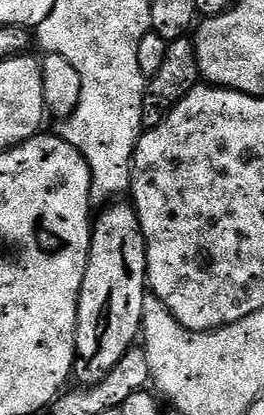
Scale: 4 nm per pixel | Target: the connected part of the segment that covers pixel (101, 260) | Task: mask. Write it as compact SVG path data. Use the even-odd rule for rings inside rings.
M114 201L103 206L102 211L97 212L90 232L90 252L88 253L88 265L84 273L84 281L80 289L80 301L78 302L78 328L74 334L74 369L73 378L81 386L91 387L112 369L120 357L128 354L131 347L139 342L144 317L144 301L148 297L148 284L146 282L146 242L144 233L140 229L138 214L133 206L126 201Z

